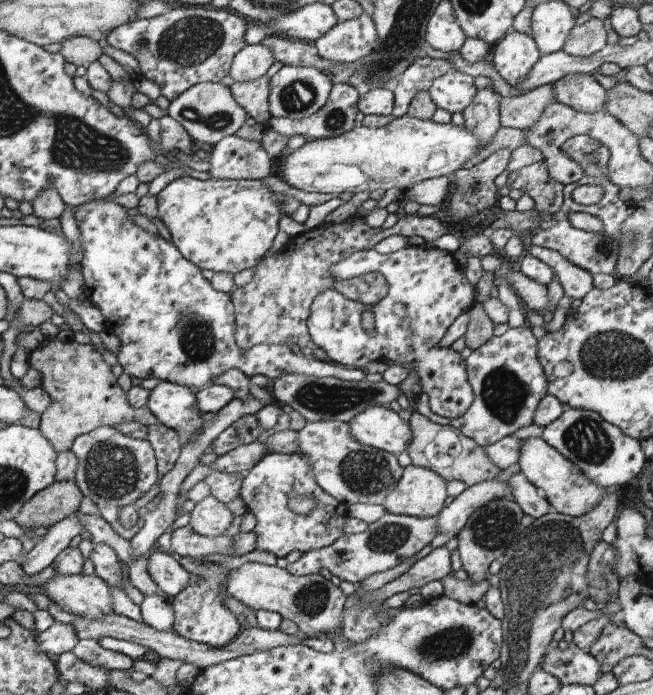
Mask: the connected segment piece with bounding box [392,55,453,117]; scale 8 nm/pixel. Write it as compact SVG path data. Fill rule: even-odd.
M428 55L412 62L398 79L398 84L392 89L395 93L393 116L406 115L412 97L420 91L427 91L437 78L444 76L450 70L453 70L453 67L446 59L435 59Z

